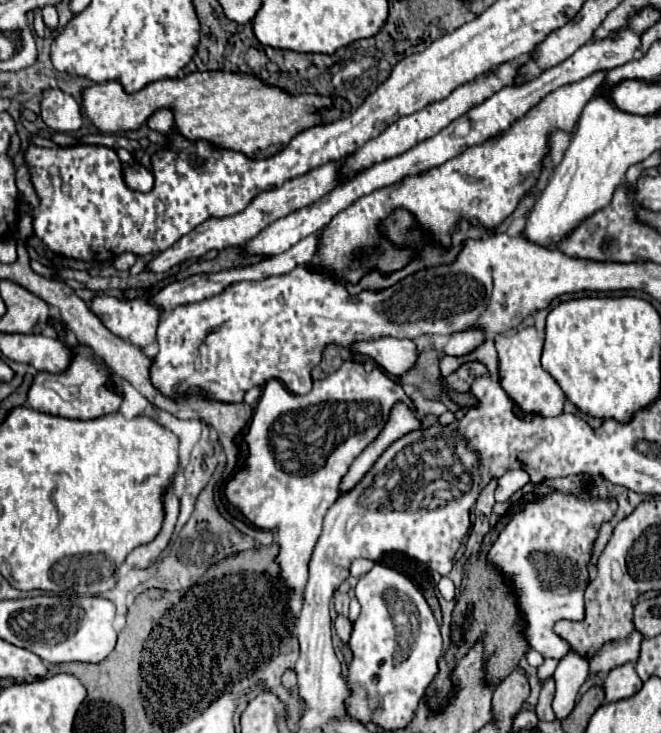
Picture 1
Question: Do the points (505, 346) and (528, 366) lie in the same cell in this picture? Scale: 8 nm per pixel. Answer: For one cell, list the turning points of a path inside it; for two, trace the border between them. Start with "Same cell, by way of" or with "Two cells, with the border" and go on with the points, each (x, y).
Same cell, by way of (503, 354), (510, 366)

